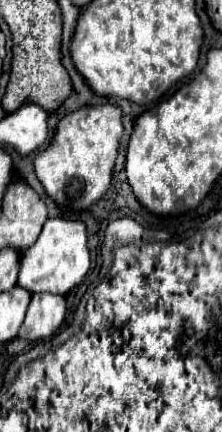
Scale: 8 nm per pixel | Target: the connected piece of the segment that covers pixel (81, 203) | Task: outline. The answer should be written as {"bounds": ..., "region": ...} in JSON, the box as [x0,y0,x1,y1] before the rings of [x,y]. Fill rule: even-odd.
{"bounds":[35,104,123,210],"region":[[[113,104],[81,106],[59,120],[51,144],[35,158],[35,174],[47,196],[59,206],[85,210],[95,204],[111,186],[111,172],[123,134],[121,108]]]}

